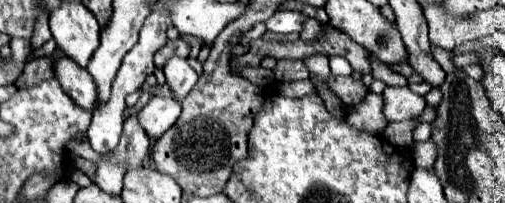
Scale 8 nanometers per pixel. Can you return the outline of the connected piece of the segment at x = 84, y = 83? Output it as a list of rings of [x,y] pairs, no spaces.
[[[61,58],[55,64],[55,76],[61,82],[61,88],[71,96],[83,110],[93,110],[97,106],[97,86],[91,74],[81,68],[77,62]]]

